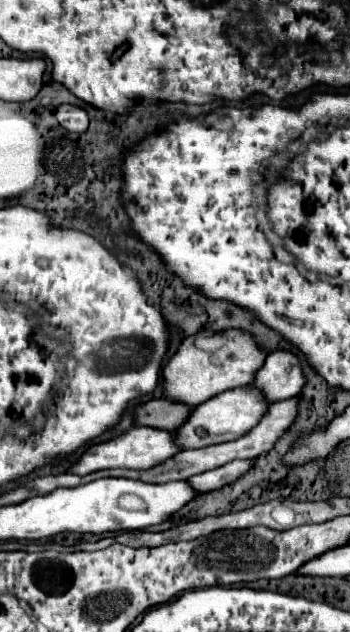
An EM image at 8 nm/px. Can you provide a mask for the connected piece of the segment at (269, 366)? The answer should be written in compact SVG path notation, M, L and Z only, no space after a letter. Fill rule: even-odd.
M276 350L268 354L252 386L262 388L270 402L298 396L306 386L306 376L302 372L300 358L288 350Z

